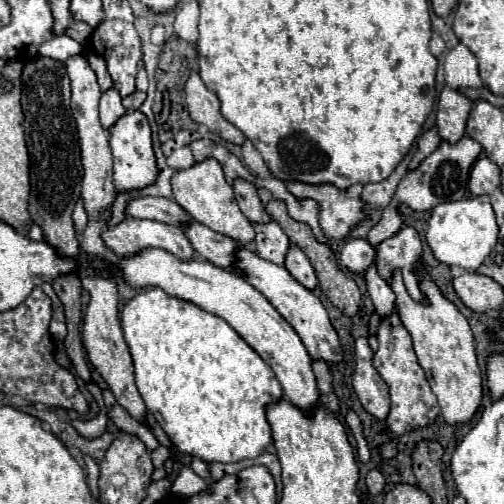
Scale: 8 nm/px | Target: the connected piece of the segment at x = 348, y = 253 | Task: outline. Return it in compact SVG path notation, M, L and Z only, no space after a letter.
M356 238L356 240L348 240L346 246L342 248L342 256L340 262L344 268L348 268L354 274L366 274L366 270L372 266L374 262L374 248L368 244L368 240Z

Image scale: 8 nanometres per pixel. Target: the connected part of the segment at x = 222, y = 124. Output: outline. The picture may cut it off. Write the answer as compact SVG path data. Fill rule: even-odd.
M192 70L190 78L184 86L184 92L186 92L188 112L194 122L208 126L210 132L218 134L226 142L232 142L232 144L244 142L244 134L220 114L218 96L204 86L204 82L200 80L196 70Z

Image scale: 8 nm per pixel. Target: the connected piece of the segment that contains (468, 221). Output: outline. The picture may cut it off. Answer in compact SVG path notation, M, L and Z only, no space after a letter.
M474 196L460 202L446 202L432 210L426 230L426 242L442 264L460 266L462 270L476 272L480 264L492 254L498 242L498 224L488 196Z

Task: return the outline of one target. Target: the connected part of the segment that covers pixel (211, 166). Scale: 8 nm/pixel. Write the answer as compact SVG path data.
M208 158L204 162L198 162L186 170L178 170L172 176L172 192L174 192L174 200L186 210L190 212L190 216L208 226L210 230L230 236L234 240L238 240L240 244L252 242L254 240L254 228L252 224L244 218L244 214L240 212L236 200L234 200L234 190L232 186L224 180L224 172L222 166L214 160Z

